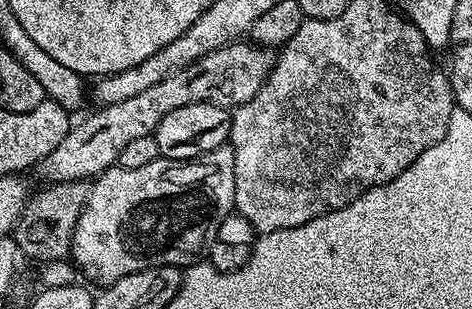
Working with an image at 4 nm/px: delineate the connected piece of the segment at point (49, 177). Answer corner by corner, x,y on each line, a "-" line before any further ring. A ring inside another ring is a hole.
244,39
210,51
194,63
174,71
162,79
162,83
154,83
154,87
141,91
123,103
97,108
97,113
82,118
77,125
75,122
62,143
58,143
54,151
50,151
35,165
34,173
41,177
41,182
50,185
95,179
119,162
122,150
131,141
155,133
158,123
162,123
162,119
166,119
166,115
177,107
190,107
190,103
210,103
234,111
242,103
254,99
262,83
266,83
273,64
273,50

